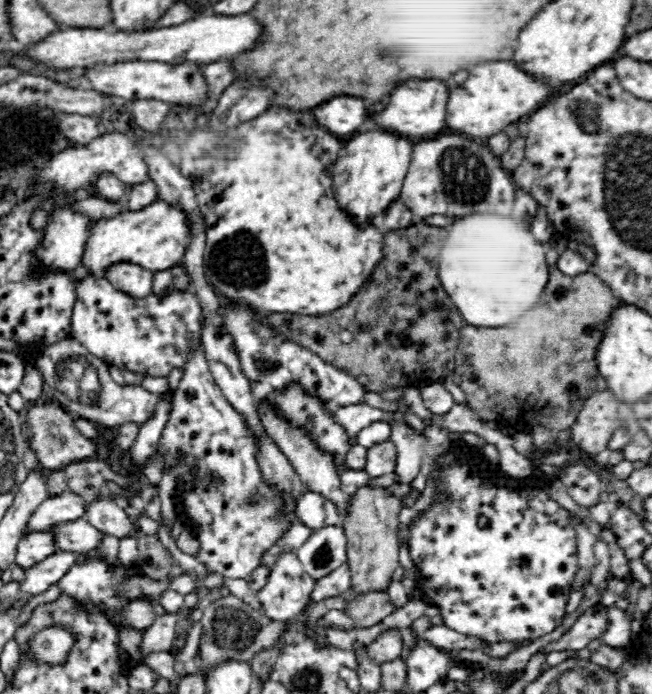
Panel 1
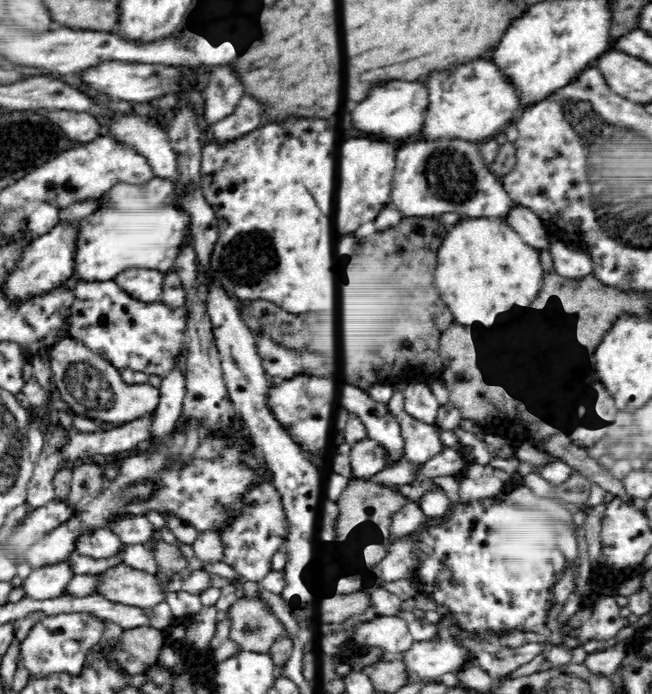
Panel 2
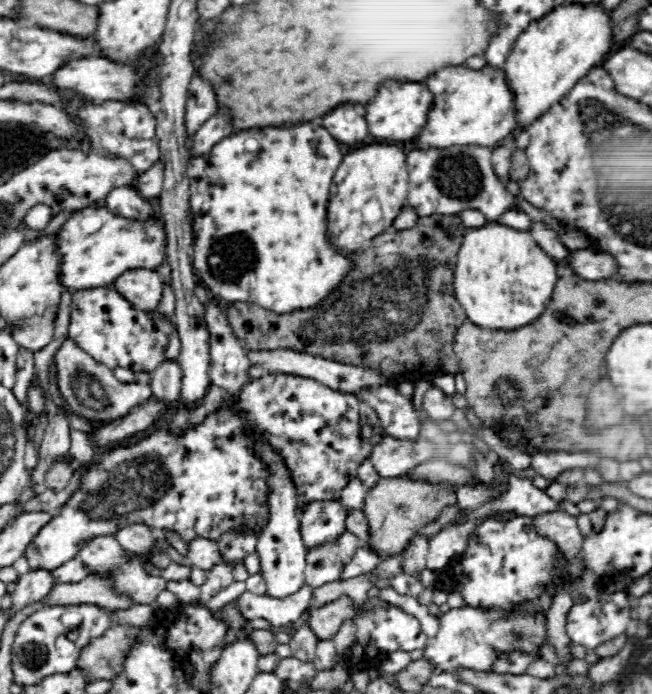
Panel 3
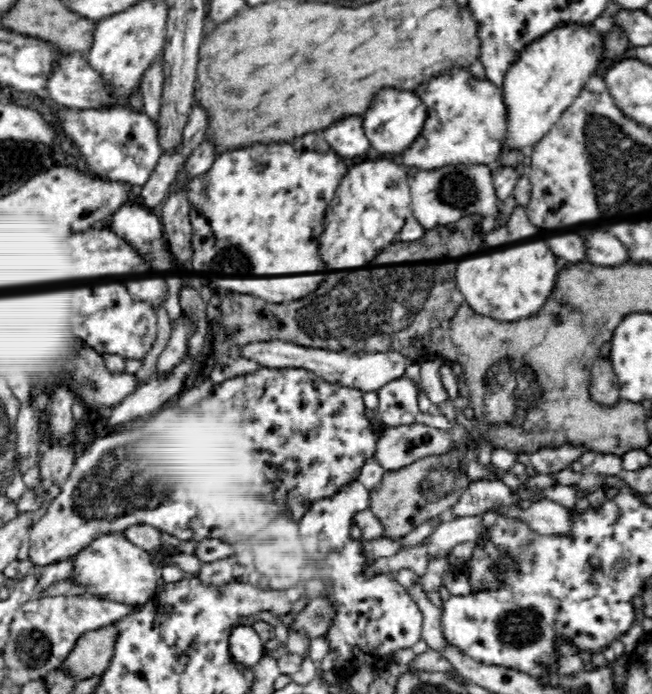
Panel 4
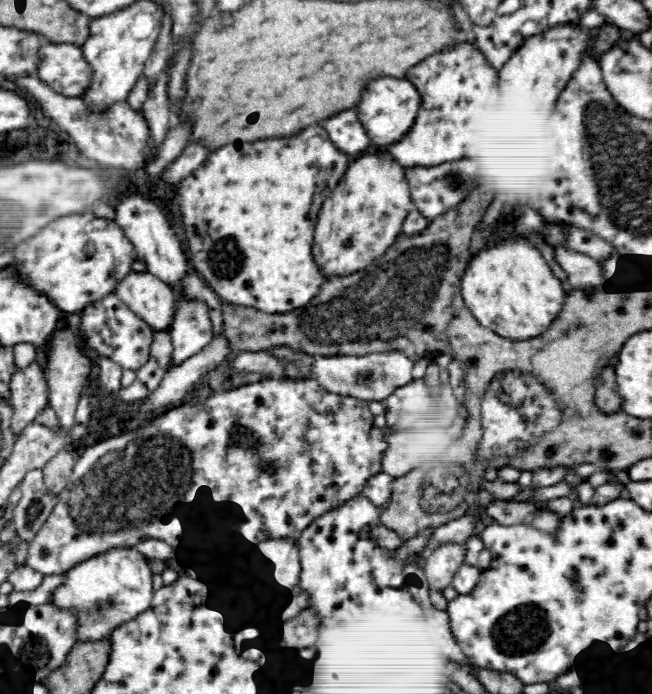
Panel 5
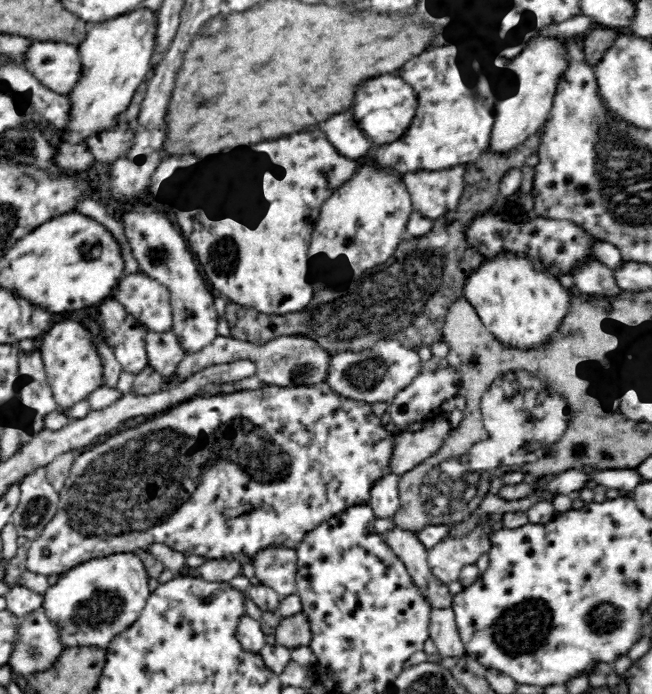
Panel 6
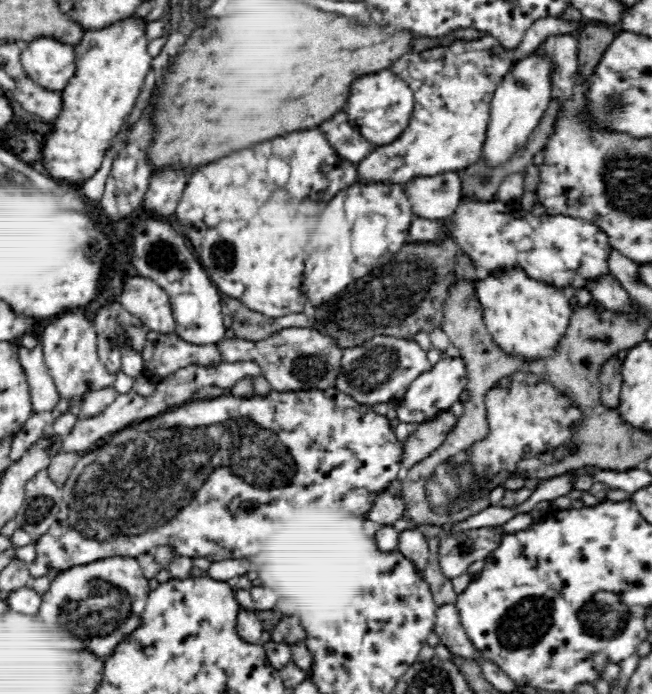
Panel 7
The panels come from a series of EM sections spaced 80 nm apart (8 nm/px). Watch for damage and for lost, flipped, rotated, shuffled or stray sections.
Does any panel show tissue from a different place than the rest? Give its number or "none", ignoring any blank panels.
none

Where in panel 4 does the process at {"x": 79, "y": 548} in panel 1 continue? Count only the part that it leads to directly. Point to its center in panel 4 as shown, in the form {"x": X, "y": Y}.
{"x": 113, "y": 570}

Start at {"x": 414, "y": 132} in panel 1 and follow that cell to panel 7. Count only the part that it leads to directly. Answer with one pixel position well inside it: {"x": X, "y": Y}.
{"x": 380, "y": 106}

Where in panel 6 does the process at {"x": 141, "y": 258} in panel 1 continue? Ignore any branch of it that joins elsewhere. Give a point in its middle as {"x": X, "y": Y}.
{"x": 70, "y": 263}

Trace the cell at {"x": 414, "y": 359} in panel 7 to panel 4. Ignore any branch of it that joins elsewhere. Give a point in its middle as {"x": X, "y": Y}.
{"x": 368, "y": 372}

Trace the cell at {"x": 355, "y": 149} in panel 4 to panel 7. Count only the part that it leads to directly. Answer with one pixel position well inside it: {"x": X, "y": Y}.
{"x": 351, "y": 146}

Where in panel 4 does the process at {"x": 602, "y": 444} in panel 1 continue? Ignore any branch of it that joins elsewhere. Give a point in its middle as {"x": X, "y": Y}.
{"x": 604, "y": 389}

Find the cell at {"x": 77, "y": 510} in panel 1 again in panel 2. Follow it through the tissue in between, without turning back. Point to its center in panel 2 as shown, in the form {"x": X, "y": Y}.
{"x": 41, "y": 521}

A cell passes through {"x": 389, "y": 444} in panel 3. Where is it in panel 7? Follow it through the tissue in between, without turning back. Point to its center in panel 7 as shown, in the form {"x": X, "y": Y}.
{"x": 432, "y": 434}

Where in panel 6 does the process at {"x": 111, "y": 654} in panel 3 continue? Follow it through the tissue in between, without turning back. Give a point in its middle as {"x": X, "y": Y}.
{"x": 66, "y": 688}

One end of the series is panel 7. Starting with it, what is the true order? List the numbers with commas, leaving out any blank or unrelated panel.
7, 6, 5, 4, 3, 2, 1

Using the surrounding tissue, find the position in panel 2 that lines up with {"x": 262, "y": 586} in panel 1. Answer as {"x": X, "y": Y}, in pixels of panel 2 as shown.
{"x": 281, "y": 586}

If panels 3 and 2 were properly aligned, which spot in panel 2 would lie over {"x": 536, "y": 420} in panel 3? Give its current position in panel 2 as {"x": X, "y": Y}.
{"x": 526, "y": 420}

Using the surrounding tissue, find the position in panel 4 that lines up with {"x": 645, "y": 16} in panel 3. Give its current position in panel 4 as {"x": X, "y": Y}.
{"x": 647, "y": 28}

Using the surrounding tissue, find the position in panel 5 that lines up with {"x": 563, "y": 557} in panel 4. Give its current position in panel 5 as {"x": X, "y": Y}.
{"x": 564, "y": 563}

